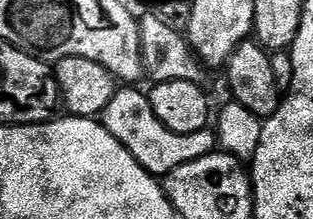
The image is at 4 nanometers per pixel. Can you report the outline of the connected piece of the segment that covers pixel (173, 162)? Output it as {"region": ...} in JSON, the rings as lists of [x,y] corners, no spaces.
{"region":[[[133,85],[122,86],[111,101],[107,101],[107,107],[99,117],[99,122],[147,169],[147,173],[164,177],[170,175],[179,165],[187,165],[187,161],[195,161],[199,157],[209,155],[211,152],[218,150],[219,144],[217,136],[212,130],[206,129],[199,133],[175,133],[155,117],[155,109],[151,109],[151,101],[144,90],[138,89]]]}

